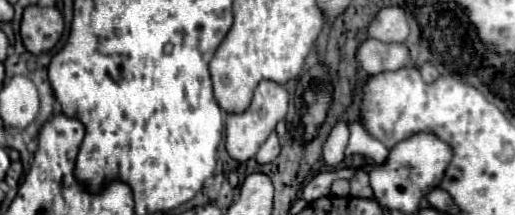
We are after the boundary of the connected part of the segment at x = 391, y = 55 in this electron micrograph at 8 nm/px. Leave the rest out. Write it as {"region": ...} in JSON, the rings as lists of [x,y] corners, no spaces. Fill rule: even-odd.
{"region":[[[366,39],[358,45],[356,61],[368,75],[376,75],[380,71],[396,71],[408,65],[410,55],[404,45],[388,45],[378,39]]]}

